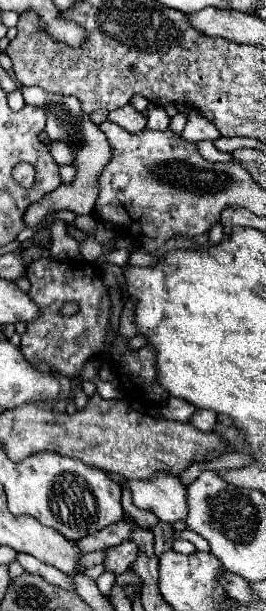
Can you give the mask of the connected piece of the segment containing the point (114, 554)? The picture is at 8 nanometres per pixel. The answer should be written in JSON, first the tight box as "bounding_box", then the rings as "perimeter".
{"bounding_box":[103,541,141,575],"perimeter":[[[125,541],[117,547],[109,547],[107,559],[103,563],[105,563],[107,571],[115,571],[117,575],[121,575],[139,557],[139,553],[141,553],[141,547],[137,547],[133,541]]]}

